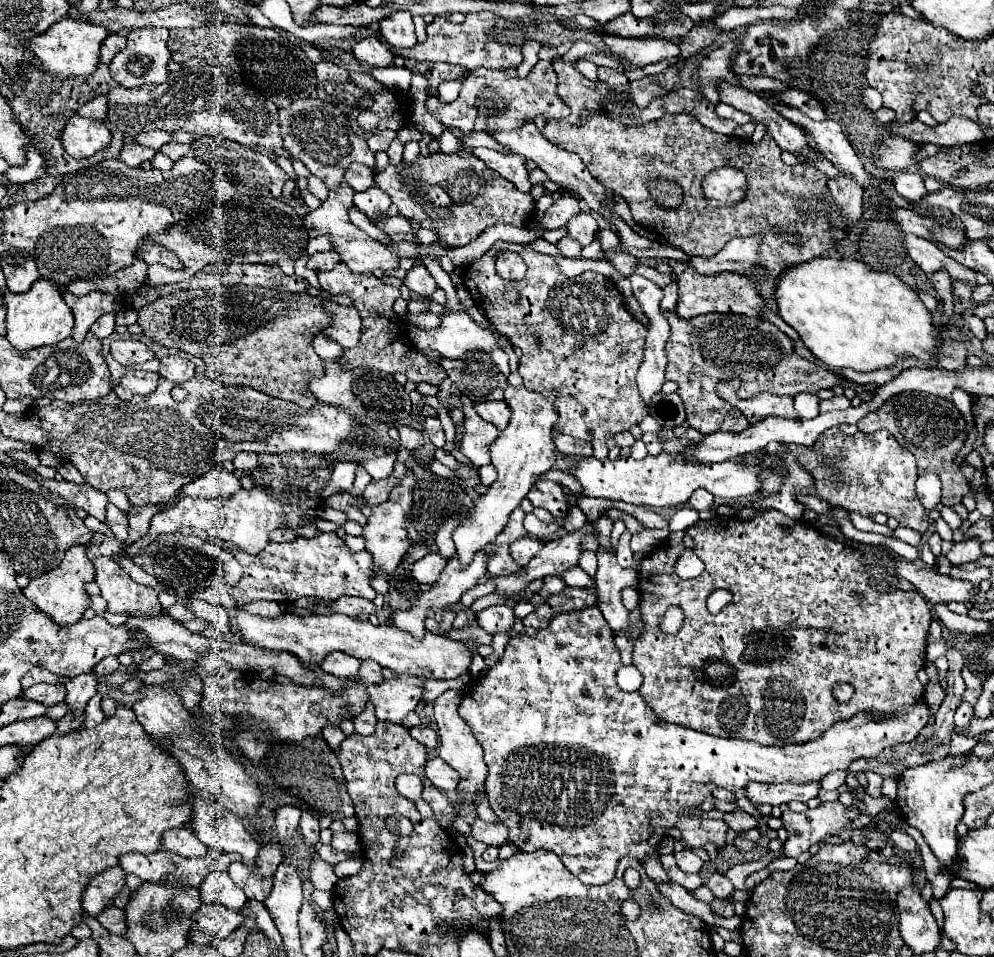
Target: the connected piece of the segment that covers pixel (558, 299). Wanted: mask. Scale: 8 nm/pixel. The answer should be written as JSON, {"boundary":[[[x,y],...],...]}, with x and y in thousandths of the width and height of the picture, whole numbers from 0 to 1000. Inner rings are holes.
{"boundary":[[[500,252],[489,266],[485,266],[467,281],[467,298],[473,304],[477,317],[485,321],[493,338],[503,348],[507,348],[517,363],[525,365],[521,388],[527,396],[527,404],[531,409],[541,409],[543,413],[549,413],[549,417],[557,413],[557,425],[561,429],[561,442],[557,442],[557,450],[588,461],[612,461],[620,452],[640,444],[652,432],[652,425],[650,421],[646,421],[640,404],[640,388],[648,375],[650,340],[642,338],[630,325],[628,310],[614,292],[598,283],[590,283],[577,292],[571,292],[553,266],[539,264],[533,258],[518,254]],[[504,262],[517,262],[525,266],[527,275],[531,277],[525,294],[513,294],[501,287],[497,275],[499,266]],[[509,300],[523,302],[525,312],[521,319],[513,319],[511,315],[507,315],[505,304]]]}

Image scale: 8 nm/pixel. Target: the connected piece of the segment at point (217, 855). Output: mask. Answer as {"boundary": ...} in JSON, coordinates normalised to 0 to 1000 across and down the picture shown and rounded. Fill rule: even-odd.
{"boundary":[[[209,887],[207,896],[185,897],[171,889],[157,889],[151,893],[143,893],[143,891],[127,891],[121,896],[121,906],[127,912],[135,912],[137,916],[141,916],[143,921],[161,921],[167,916],[168,925],[173,927],[199,927],[203,923],[203,918],[211,912],[211,910],[227,910],[229,904],[233,900],[239,900],[239,893],[235,891],[225,891],[225,889],[215,889]]]}

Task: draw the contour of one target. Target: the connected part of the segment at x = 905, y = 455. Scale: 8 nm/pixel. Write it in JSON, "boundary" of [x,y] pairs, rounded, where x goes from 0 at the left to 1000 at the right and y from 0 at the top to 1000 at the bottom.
{"boundary":[[[837,446],[823,457],[819,467],[791,467],[805,480],[805,486],[817,494],[821,503],[821,515],[837,528],[845,528],[851,534],[859,534],[869,540],[889,536],[899,540],[907,551],[915,551],[924,557],[934,555],[934,536],[920,513],[924,498],[922,478],[915,475],[913,469],[905,467],[891,448],[881,452],[863,450],[861,455],[849,455],[843,446]]]}

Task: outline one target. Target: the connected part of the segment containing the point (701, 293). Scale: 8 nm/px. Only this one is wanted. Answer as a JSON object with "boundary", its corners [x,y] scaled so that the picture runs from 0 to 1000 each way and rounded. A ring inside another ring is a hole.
{"boundary":[[[674,273],[674,279],[682,289],[682,319],[678,327],[686,333],[696,333],[708,327],[744,327],[753,331],[767,331],[765,325],[771,323],[767,319],[767,310],[763,308],[759,296],[746,287],[724,285],[724,287],[708,289],[686,273]]]}

